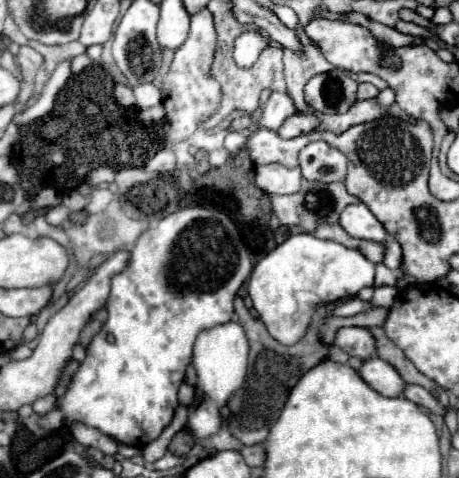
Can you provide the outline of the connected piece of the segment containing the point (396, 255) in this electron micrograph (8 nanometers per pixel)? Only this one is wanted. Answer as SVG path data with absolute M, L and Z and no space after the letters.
M387 240L387 242L383 242L383 244L385 244L385 248L387 248L383 264L385 264L387 268L401 270L401 258L403 258L403 254L401 254L401 246L399 246L395 240Z

